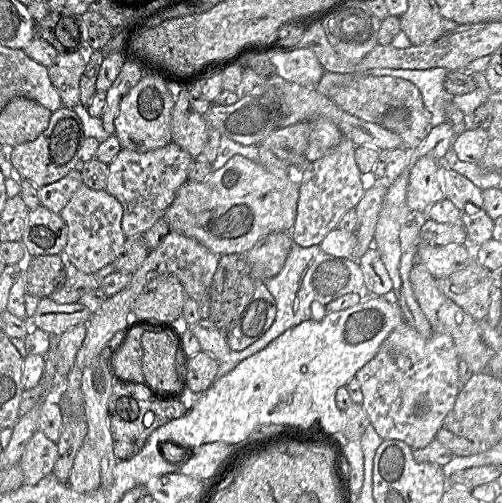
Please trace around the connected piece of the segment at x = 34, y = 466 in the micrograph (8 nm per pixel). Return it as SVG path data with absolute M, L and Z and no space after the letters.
M37 430L26 444L18 462L23 472L24 485L35 485L51 474L57 458L57 444Z

